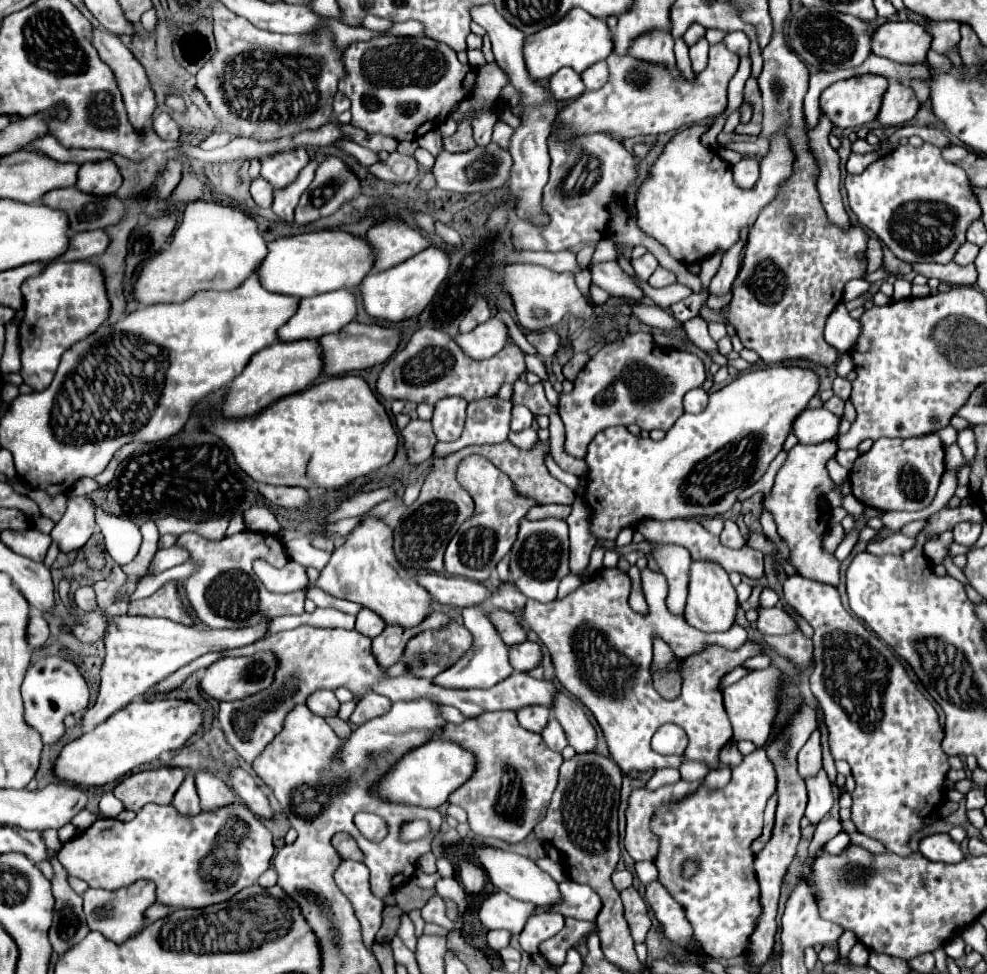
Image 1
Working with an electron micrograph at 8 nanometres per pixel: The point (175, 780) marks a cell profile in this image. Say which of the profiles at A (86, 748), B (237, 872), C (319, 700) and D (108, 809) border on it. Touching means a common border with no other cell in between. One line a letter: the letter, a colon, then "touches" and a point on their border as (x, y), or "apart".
A: touches (134, 771)
B: touches (154, 804)
C: apart
D: touches (117, 798)

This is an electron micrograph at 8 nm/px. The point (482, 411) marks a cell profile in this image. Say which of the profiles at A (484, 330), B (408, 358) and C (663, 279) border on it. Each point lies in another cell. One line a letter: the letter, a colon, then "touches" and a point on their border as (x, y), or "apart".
A: apart
B: touches (482, 397)
C: apart

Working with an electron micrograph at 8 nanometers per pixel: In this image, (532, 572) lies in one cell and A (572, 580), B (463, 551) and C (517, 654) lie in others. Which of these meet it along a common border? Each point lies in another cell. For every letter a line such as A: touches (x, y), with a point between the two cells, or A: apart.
A: touches (559, 582)
B: touches (515, 538)
C: apart

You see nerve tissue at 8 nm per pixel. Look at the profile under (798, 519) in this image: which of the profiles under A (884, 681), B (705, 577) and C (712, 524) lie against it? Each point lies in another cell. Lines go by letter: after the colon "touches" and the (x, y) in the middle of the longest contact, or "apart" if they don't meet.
A: touches (817, 580)
B: apart
C: apart

